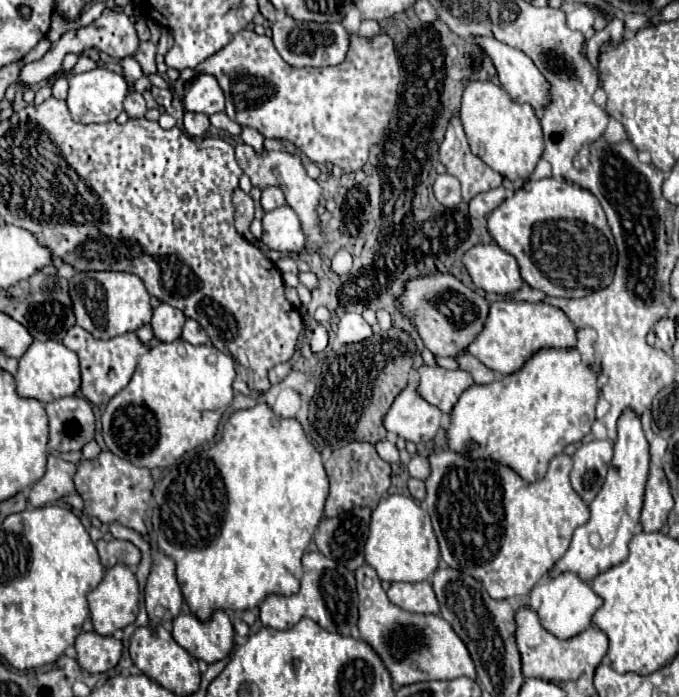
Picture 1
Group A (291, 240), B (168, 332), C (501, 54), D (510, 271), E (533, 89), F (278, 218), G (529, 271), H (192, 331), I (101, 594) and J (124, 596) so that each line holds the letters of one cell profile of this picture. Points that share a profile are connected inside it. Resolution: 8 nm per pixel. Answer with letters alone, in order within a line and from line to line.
A F
B
C E
D
G
H
I J

